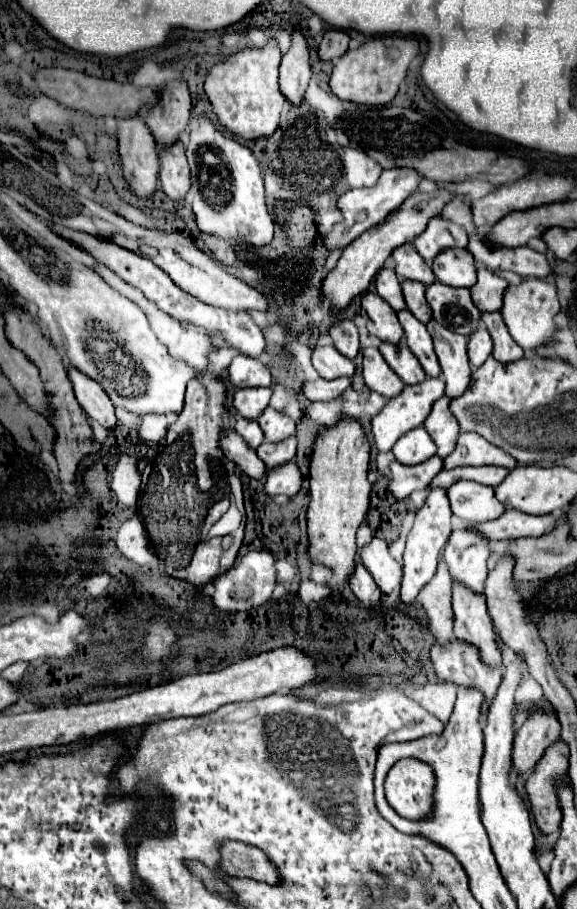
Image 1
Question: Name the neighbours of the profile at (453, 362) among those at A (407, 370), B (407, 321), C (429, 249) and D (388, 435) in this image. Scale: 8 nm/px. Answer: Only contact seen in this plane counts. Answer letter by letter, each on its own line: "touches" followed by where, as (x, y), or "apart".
A: apart
B: touches (433, 348)
C: apart
D: touches (444, 385)

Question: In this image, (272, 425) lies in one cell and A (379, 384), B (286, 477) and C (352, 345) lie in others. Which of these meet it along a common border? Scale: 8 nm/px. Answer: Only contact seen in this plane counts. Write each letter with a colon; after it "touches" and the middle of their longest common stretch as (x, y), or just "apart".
A: apart
B: apart
C: apart

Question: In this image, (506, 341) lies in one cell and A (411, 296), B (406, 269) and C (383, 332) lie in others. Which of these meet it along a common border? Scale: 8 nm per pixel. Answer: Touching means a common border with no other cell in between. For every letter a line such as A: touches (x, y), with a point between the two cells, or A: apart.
A: apart
B: apart
C: apart

